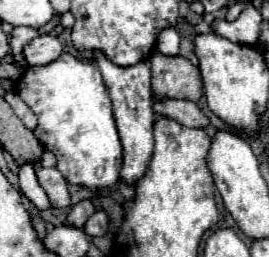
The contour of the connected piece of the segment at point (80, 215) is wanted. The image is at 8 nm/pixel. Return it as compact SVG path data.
M81 201L77 205L73 205L71 213L67 215L67 225L71 227L77 227L77 229L83 229L85 227L85 221L93 215L95 207L91 205L91 201Z

